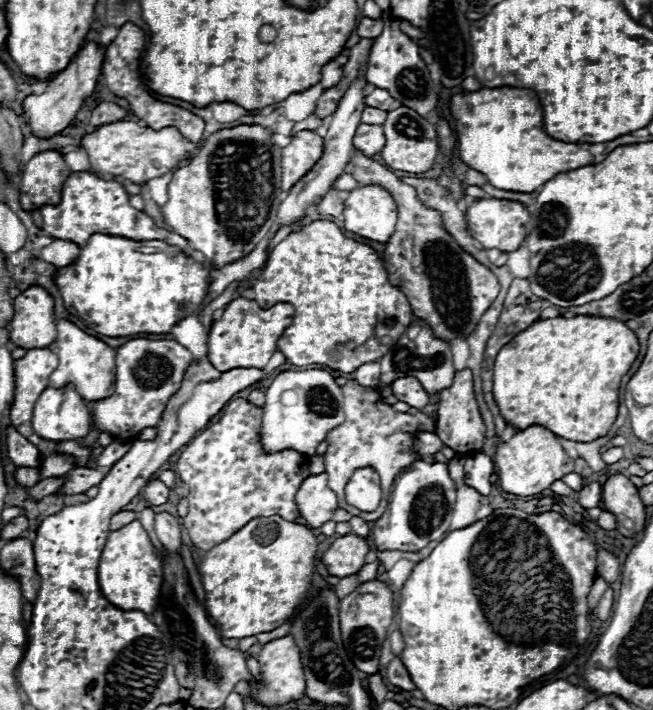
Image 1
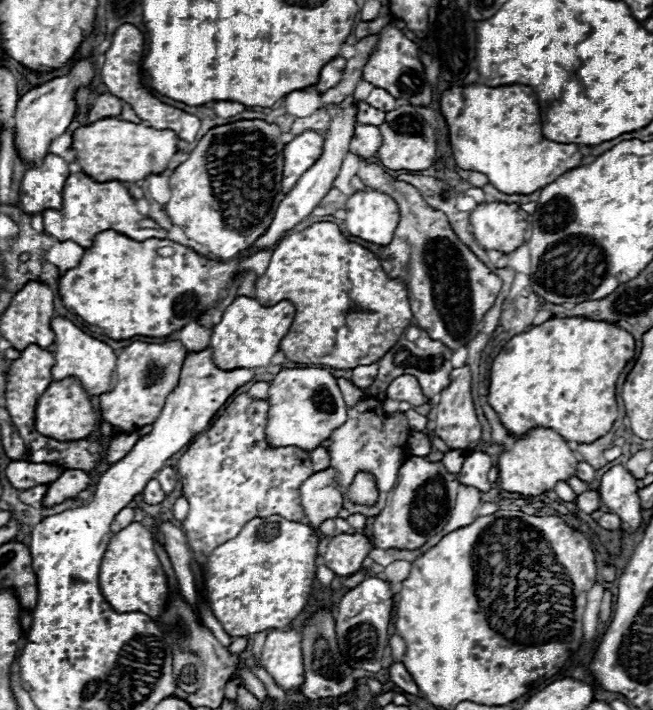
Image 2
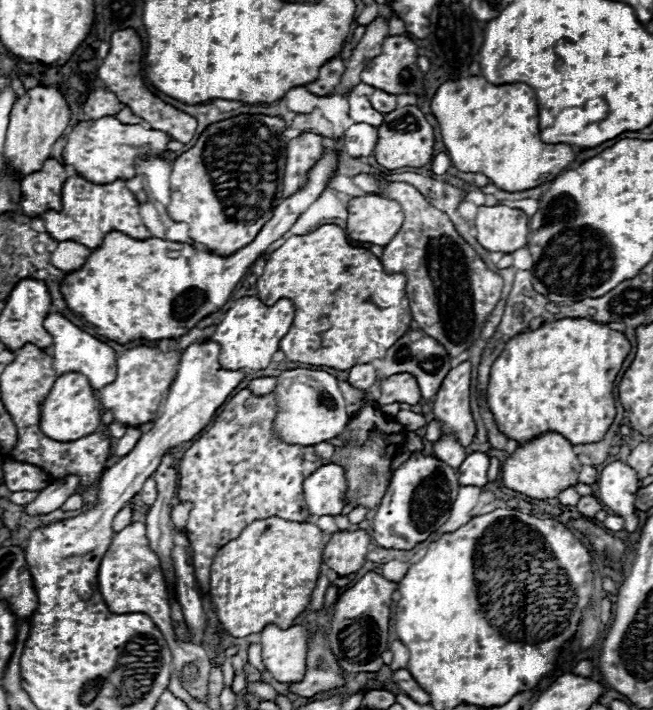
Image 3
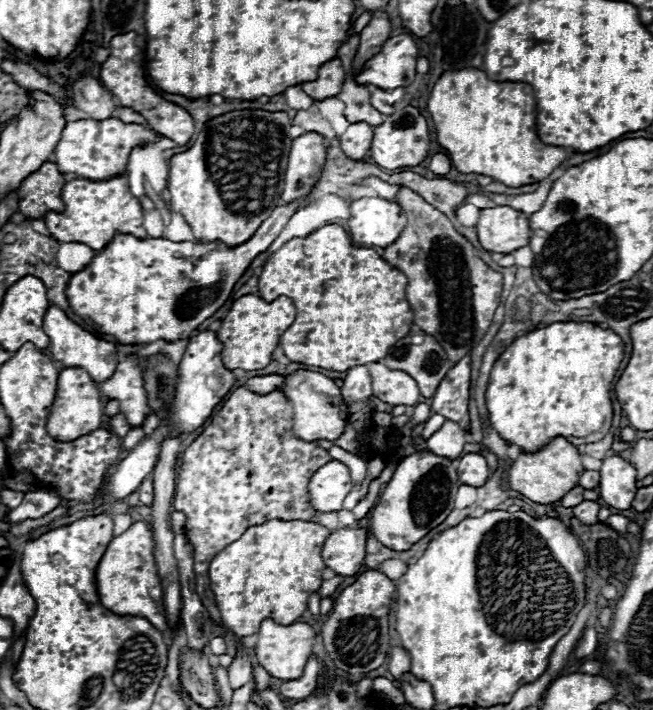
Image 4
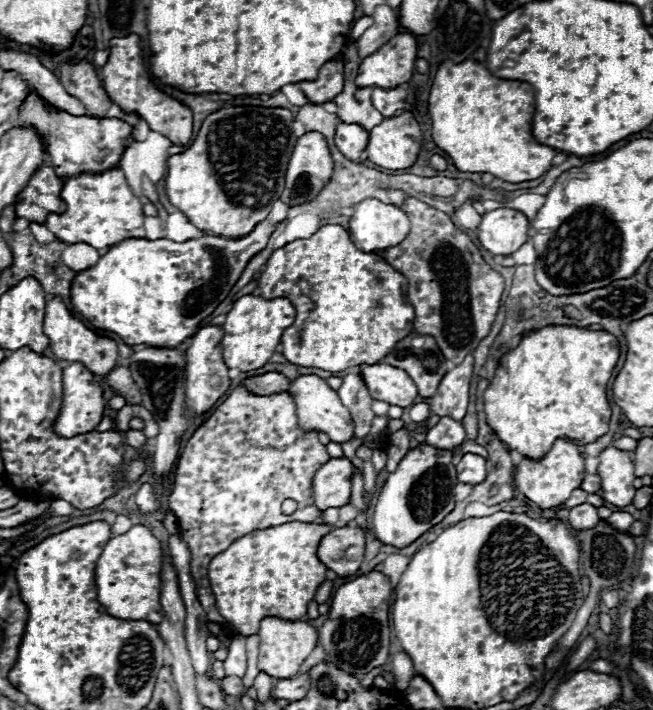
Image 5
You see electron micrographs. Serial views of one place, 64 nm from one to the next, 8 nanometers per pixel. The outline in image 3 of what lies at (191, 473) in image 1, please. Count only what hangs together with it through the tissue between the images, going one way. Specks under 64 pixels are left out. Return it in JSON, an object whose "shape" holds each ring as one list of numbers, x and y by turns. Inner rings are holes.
{"shape":[[240,390,232,396,212,426,184,452,178,466,178,498,190,502,192,510,184,526,190,540,196,580,208,590,210,564,218,548,240,536,254,520,280,516,284,520,306,522,310,512,302,496,304,480,320,468,314,446,292,446,272,436,276,416,274,394,254,396]]}

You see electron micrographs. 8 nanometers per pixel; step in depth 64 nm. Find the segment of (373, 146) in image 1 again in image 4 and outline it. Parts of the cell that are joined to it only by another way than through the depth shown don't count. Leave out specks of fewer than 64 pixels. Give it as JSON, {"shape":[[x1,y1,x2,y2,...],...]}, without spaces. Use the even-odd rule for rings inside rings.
{"shape":[[366,122,350,124,346,128,346,132,342,136,338,136,340,148,352,160,362,160,368,154,370,146,372,146,372,138,374,138,374,128,368,126]]}

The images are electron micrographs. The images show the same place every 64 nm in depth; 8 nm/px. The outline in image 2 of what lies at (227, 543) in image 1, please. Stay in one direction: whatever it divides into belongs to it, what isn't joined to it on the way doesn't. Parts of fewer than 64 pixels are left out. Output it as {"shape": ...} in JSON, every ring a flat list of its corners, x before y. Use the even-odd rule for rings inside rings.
{"shape":[[282,516,270,518,254,518,250,520,236,538,218,546,210,558,206,568,206,588,208,588,208,602,214,616,224,626,226,634,236,636,250,636,264,630,286,628,306,606,314,578,316,578,316,560,318,560,318,534,312,526,284,520]]}

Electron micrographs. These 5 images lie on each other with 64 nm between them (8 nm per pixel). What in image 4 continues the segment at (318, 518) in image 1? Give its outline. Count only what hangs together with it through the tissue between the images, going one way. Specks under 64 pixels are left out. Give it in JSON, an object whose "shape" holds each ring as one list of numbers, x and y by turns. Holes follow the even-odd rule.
{"shape":[[332,460,320,466,308,482,310,502,316,512,338,512,342,510,344,498,352,490,350,470,346,464]]}

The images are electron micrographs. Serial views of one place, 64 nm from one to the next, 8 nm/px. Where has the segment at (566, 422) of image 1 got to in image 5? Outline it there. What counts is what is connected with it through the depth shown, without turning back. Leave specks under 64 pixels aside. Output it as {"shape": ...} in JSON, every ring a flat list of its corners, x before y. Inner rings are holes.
{"shape":[[546,326,524,336,516,348,506,352,484,392,484,412,494,434,522,456,542,458,556,438,564,438,576,446,590,444,608,432,610,404,606,398,608,380,620,358,620,342,606,330,590,330,578,326]]}

